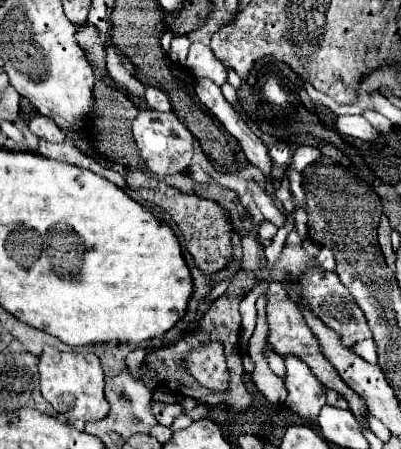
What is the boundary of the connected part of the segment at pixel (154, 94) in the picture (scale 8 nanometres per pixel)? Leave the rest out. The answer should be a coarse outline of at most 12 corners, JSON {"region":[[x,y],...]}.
{"region":[[148,86],[144,98],[152,110],[170,112],[168,96]]}

